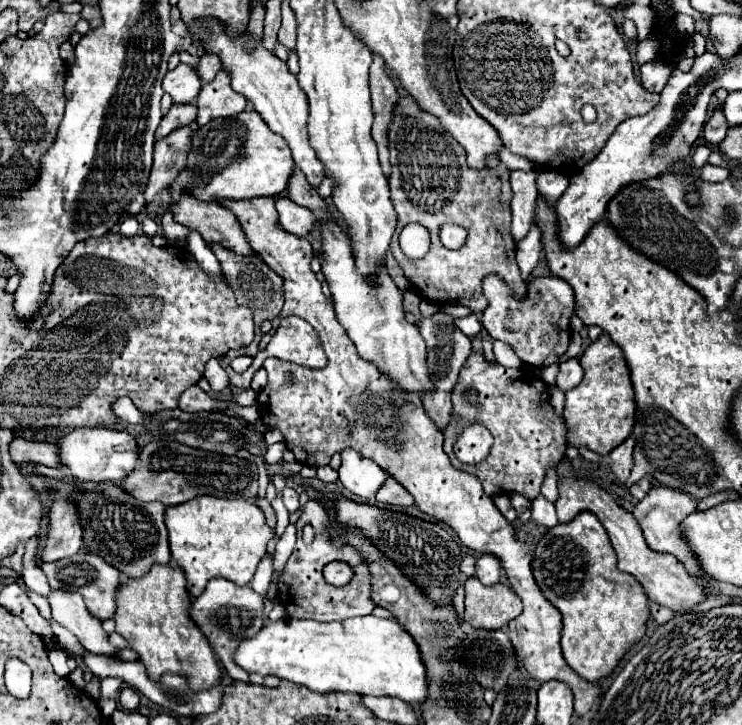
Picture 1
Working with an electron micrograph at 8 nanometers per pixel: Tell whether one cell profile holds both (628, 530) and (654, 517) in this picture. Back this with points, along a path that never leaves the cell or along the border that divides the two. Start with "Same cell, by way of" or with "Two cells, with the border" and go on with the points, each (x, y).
Two cells, with the border (632, 512), (640, 529), (642, 529), (643, 536), (650, 549), (662, 553), (671, 553), (683, 564)

